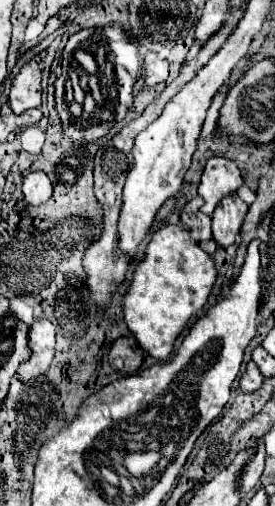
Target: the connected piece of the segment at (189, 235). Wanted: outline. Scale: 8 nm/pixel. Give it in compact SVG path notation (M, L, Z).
M192 199L180 211L180 221L176 225L162 225L152 233L146 255L136 265L130 287L122 299L122 313L128 329L136 337L138 345L160 361L168 359L176 337L188 325L188 319L206 305L216 281L214 261L200 247L202 241L212 239L210 217L202 215L200 207L202 199Z

